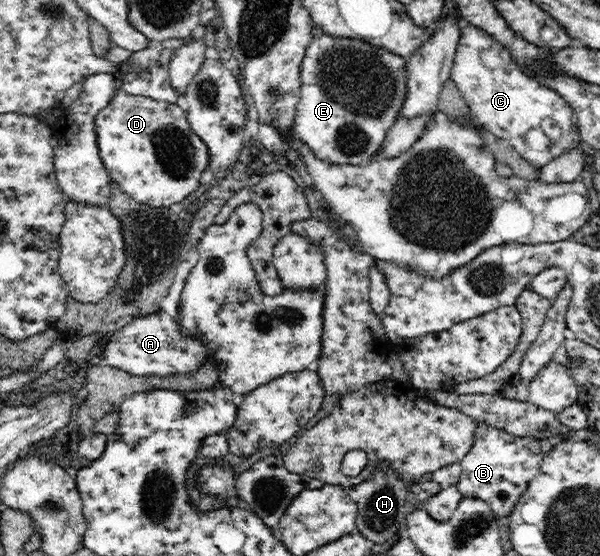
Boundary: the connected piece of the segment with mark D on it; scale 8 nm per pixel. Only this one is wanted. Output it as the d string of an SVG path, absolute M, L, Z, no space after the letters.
M119 89L115 94L111 106L97 116L97 135L101 159L112 182L137 202L151 207L169 208L183 202L198 190L203 174L213 162L209 145L191 129L182 103L153 100L147 96L129 94L123 89Z

